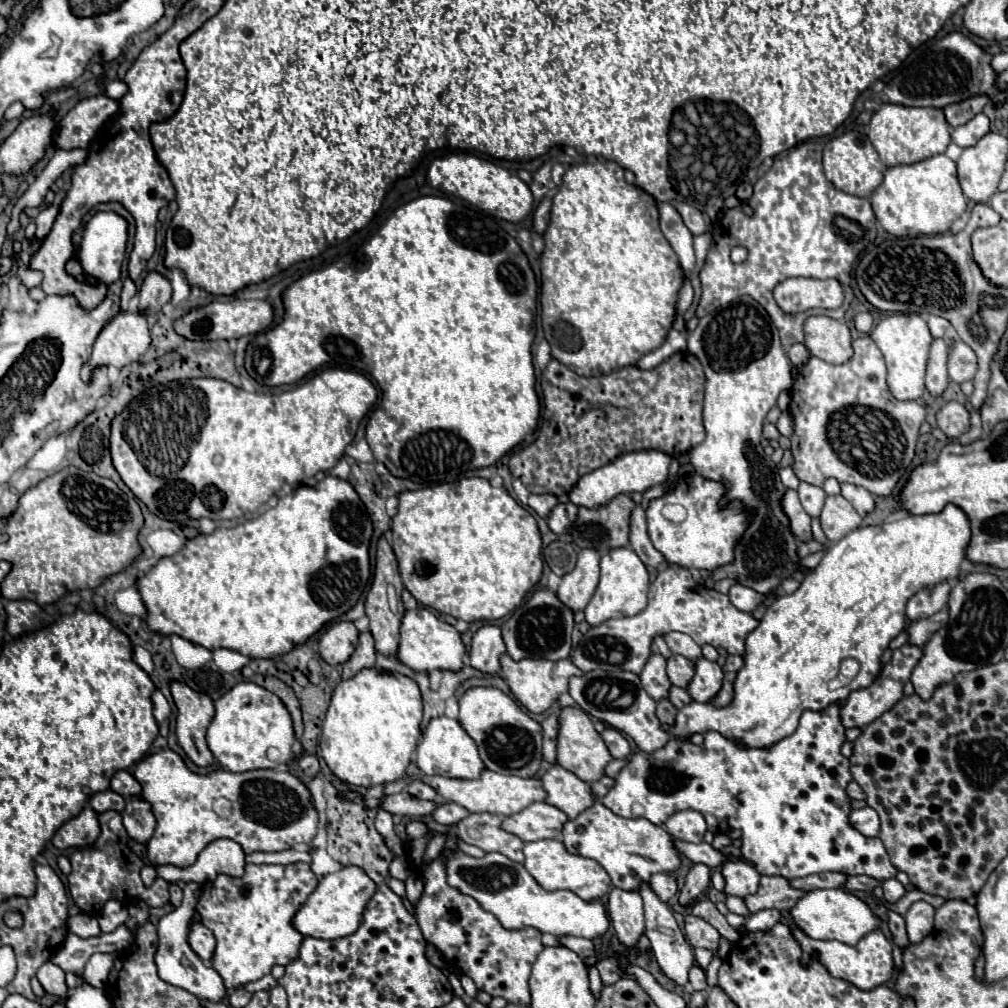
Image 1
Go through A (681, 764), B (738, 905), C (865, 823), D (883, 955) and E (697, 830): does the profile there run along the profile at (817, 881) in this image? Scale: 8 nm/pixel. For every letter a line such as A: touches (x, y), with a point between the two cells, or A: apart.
A: touches (819, 873)
B: apart
C: apart
D: apart
E: apart

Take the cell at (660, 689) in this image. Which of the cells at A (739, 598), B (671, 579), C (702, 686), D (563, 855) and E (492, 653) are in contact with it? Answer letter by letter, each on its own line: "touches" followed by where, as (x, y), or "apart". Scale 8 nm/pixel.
A: apart
B: touches (645, 663)
C: apart
D: apart
E: apart

